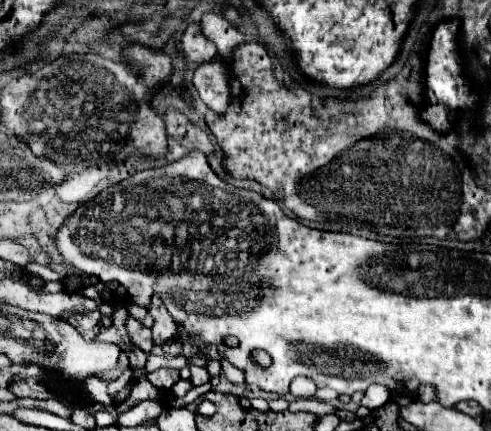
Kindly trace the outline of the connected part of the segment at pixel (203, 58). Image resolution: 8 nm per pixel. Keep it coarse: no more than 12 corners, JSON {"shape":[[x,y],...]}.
{"shape":[[190,24],[180,40],[182,54],[202,64],[216,56],[198,24]]}

